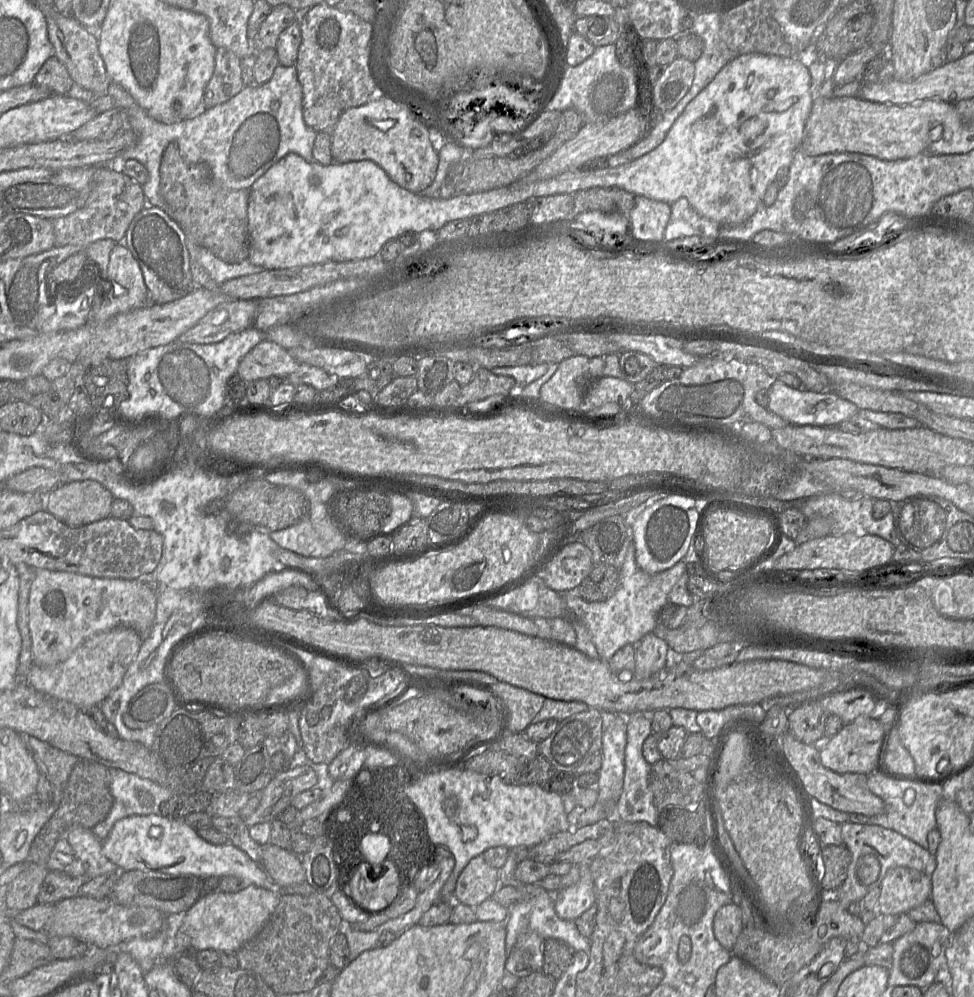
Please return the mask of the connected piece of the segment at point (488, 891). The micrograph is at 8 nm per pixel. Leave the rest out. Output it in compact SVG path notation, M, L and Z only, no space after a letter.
M483 854L472 858L457 880L454 903L478 906L498 890L498 880L498 869L490 866Z

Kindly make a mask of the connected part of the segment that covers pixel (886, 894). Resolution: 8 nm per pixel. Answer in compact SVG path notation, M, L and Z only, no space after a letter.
M912 868L889 869L879 888L879 914L907 914L931 899L931 877Z

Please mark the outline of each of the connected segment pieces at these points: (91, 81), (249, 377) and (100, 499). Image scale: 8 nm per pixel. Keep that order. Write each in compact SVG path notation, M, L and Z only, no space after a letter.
M43 10L43 15L47 25L48 39L53 47L53 56L64 65L73 83L92 92L95 97L107 95L112 81L106 72L95 36L69 14Z
M264 340L240 361L236 374L246 383L268 379L273 375L290 375L300 366L289 352L278 344Z
M75 481L47 493L46 511L70 527L81 527L109 517L114 499L96 481Z

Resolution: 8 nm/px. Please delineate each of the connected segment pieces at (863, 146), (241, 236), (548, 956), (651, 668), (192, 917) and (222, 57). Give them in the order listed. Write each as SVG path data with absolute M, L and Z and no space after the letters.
M815 96L799 150L810 156L861 153L886 161L907 159L925 153L931 129L956 116L954 104L943 100L883 104L859 97Z
M174 142L169 143L163 152L159 176L160 192L166 211L178 223L185 237L226 263L235 264L248 259L249 190L225 187L215 178L208 164L186 162Z
M549 938L542 942L542 953L542 972L556 981L572 963L575 951L565 942Z
M654 633L646 634L633 645L635 648L634 676L636 678L651 677L667 666L668 645Z
M248 885L239 892L200 896L179 919L179 929L190 937L192 951L212 949L237 952L253 939L274 913L281 898L281 890Z
M217 48L214 72L203 94L203 108L211 109L227 102L244 86L240 58L226 48Z

